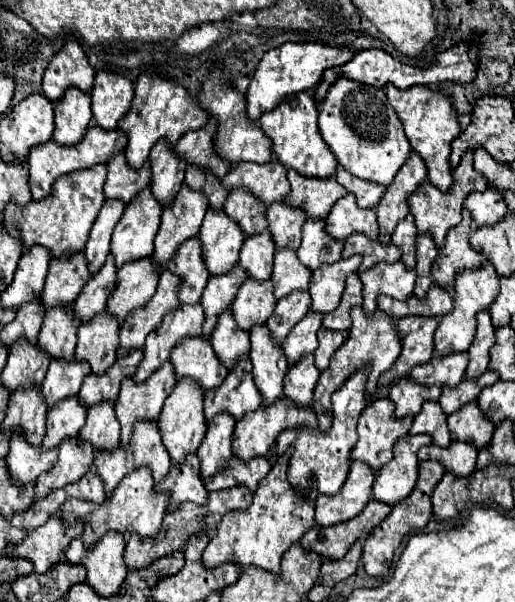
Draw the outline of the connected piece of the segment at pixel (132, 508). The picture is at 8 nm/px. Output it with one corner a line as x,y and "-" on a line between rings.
142,467
142,469
132,471
130,475
126,475
118,483
118,487
114,489
112,497
106,499
102,505
94,505
94,503
80,501
80,499
70,499
70,501
64,503
64,507
60,511
60,517
62,517
66,527
74,527
78,521
84,523
82,543
88,545
88,547
98,543
108,531
118,531
124,537
128,537
134,531
142,539
152,539
152,537
158,535
158,527
162,523
166,503
168,503
166,495
154,493
154,481
152,481
150,469

